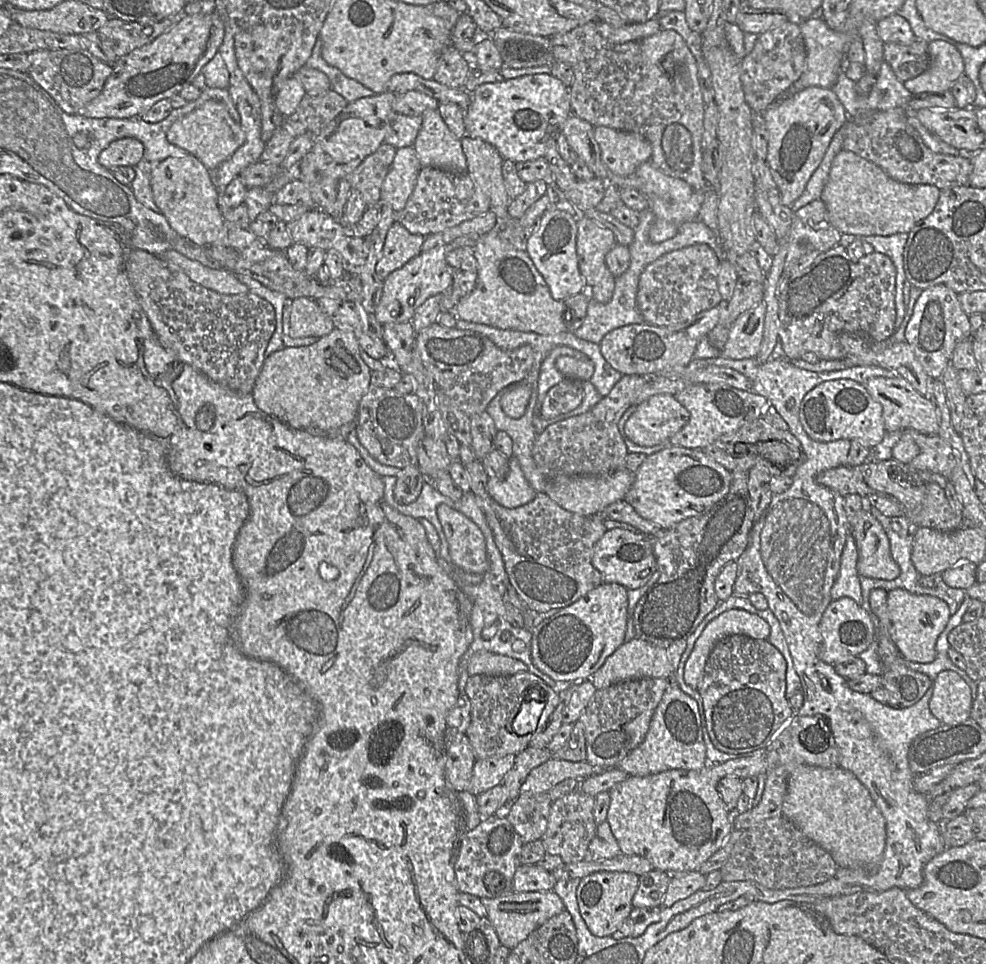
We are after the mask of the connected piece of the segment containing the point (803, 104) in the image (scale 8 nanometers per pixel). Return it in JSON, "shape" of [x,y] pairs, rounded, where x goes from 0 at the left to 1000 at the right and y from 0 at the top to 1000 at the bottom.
{"shape":[[[825,89],[790,101],[774,120],[780,139],[776,166],[790,197],[793,213],[801,215],[813,202],[845,141],[857,130],[860,117],[843,92]]]}

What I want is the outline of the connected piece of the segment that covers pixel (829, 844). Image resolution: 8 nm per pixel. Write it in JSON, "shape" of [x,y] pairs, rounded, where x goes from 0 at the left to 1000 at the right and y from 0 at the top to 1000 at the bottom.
{"shape":[[[852,795],[807,796],[799,809],[793,848],[840,884],[849,900],[885,902],[894,892],[899,873],[898,851],[878,816]]]}

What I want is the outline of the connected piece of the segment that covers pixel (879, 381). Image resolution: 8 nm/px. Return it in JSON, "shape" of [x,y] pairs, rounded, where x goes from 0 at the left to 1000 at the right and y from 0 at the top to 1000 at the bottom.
{"shape":[[[913,389],[906,392],[887,391],[877,397],[877,401],[886,415],[896,422],[896,434],[900,448],[926,445],[939,451],[949,450],[953,442],[953,428],[949,419],[933,409]]]}

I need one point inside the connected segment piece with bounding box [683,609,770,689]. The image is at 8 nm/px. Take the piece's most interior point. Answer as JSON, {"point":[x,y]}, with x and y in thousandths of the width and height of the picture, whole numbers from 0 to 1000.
{"point":[745,644]}

